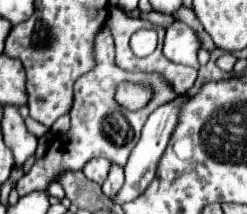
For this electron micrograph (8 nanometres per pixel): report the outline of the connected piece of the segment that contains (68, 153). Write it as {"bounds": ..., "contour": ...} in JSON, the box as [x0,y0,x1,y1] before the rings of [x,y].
{"bounds":[17,26,175,196],"contour":[[[107,26],[99,32],[99,38],[95,38],[95,40],[97,40],[95,42],[97,66],[95,66],[95,70],[91,70],[91,74],[83,74],[83,78],[79,78],[75,82],[75,102],[71,108],[71,130],[63,136],[57,136],[51,142],[47,154],[43,158],[39,158],[33,164],[31,172],[17,182],[19,196],[25,196],[33,190],[47,190],[47,184],[55,178],[55,174],[59,174],[59,170],[81,170],[83,166],[85,166],[83,174],[89,180],[103,184],[107,180],[111,162],[121,168],[125,166],[131,150],[139,142],[141,128],[143,128],[145,120],[149,118],[149,114],[163,102],[169,102],[171,98],[175,98],[175,92],[157,74],[143,74],[143,76],[147,76],[147,82],[149,82],[147,86],[151,88],[153,98],[141,110],[121,108],[115,100],[117,86],[121,82],[139,82],[141,74],[125,72],[115,64],[115,46],[113,46],[113,38],[111,38],[111,32],[107,30]]]}

